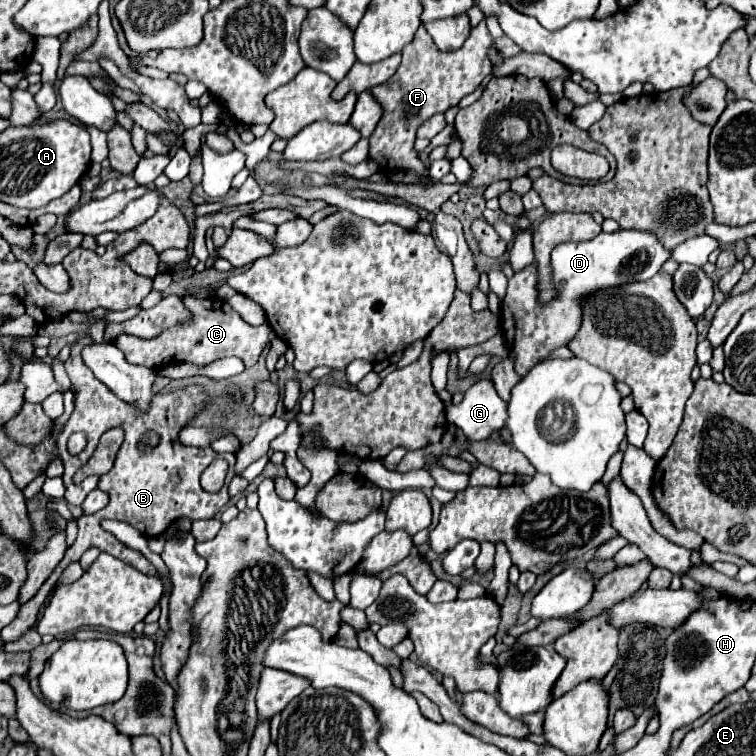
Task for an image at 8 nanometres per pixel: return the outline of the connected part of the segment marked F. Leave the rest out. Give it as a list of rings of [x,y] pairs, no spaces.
[[[481,20],[471,30],[471,36],[463,44],[463,48],[455,52],[441,52],[425,26],[419,26],[413,42],[403,48],[403,60],[397,72],[387,82],[371,88],[371,94],[383,108],[383,116],[375,132],[369,136],[369,160],[373,160],[383,174],[391,174],[397,170],[425,174],[429,170],[421,160],[421,152],[415,150],[417,128],[433,114],[445,112],[447,108],[459,104],[463,96],[473,92],[483,82],[483,78],[491,74],[491,46],[493,38],[485,26],[485,20]]]

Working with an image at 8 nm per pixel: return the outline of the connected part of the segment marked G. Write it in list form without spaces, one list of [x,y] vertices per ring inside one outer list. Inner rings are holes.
[[[487,378],[477,380],[463,394],[457,406],[447,408],[447,420],[461,428],[469,440],[485,440],[491,432],[501,430],[507,418],[507,402],[497,394],[495,384]]]

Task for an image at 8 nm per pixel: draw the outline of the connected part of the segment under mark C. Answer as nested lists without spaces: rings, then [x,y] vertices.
[[[185,296],[183,298],[185,306],[193,314],[193,324],[181,324],[171,330],[165,330],[163,334],[155,338],[135,338],[131,334],[119,334],[115,338],[115,346],[123,350],[125,358],[131,364],[147,366],[151,370],[157,370],[161,366],[173,364],[173,362],[191,362],[191,364],[209,364],[217,358],[225,356],[237,356],[245,362],[247,368],[257,364],[263,348],[271,344],[271,340],[277,336],[273,334],[273,328],[269,324],[261,326],[251,326],[247,324],[225,300],[217,298],[217,312],[211,312],[209,300],[201,300],[195,296]]]

